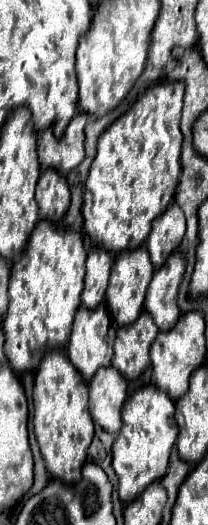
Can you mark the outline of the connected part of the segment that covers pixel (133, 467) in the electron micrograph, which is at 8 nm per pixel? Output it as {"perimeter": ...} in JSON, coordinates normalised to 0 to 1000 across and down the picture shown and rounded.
{"perimeter":[[[702,735],[644,747],[587,777],[587,815],[538,850],[538,888],[567,903],[567,945],[587,956],[635,956],[702,926],[760,918],[808,899],[817,861],[856,830],[837,808],[837,762],[750,735]]]}

